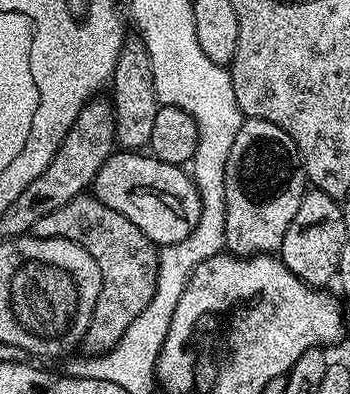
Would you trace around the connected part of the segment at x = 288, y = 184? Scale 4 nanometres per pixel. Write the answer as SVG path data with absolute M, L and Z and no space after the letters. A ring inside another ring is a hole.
M245 118L238 136L234 136L230 156L226 156L224 183L227 253L255 256L279 251L286 228L290 228L290 220L294 220L294 212L298 212L298 204L302 204L306 193L304 163L294 140L270 120Z

